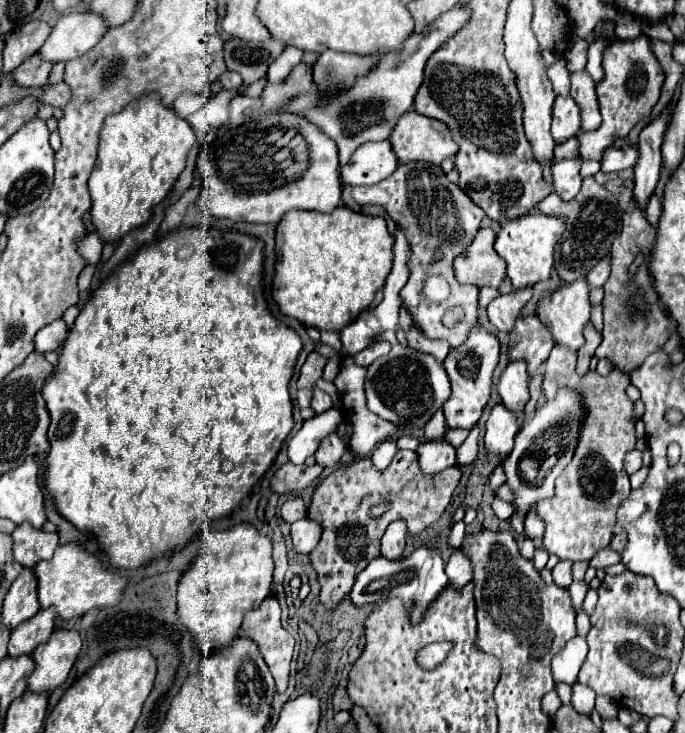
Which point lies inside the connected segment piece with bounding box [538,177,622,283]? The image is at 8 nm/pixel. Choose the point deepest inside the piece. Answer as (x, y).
(593, 219)

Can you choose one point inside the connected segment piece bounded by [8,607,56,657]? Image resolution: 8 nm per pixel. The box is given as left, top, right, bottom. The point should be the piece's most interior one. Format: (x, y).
(29, 635)

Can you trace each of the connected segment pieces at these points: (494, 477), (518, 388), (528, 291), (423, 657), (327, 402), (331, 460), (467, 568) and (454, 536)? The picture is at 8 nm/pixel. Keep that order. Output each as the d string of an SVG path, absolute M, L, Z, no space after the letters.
M498 465L494 471L492 471L492 475L490 475L490 491L492 491L492 495L496 495L496 491L500 489L500 485L504 485L506 483L506 475L502 473L502 467Z
M516 359L510 361L508 367L504 369L500 383L498 383L498 393L502 401L506 401L508 409L514 409L514 413L522 415L526 401L530 399L528 395L528 373L526 373L526 361Z
M524 287L514 293L508 293L508 295L498 295L488 305L490 323L494 323L500 331L510 331L522 311L522 307L530 301L530 297L532 297L532 287Z
M450 642L433 643L421 649L417 655L418 664L431 671L435 669L446 659L446 656L452 649L453 645Z
M314 389L314 397L312 397L312 403L310 403L312 411L318 415L318 413L324 413L332 407L332 399L328 393L320 391L320 389Z
M330 433L326 439L322 439L322 445L316 451L316 461L326 469L334 467L338 465L338 459L344 455L344 451L346 451L346 445L338 437L338 433Z
M461 552L453 553L446 563L446 575L448 575L448 585L466 585L472 581L472 563Z
M464 521L454 524L452 529L450 529L450 535L448 535L448 545L454 547L454 549L460 549L462 539L464 539L464 533L466 533L466 525Z

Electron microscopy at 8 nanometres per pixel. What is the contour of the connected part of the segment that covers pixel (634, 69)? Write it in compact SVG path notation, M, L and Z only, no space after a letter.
M638 35L636 39L626 39L626 41L614 39L604 51L602 65L604 65L604 81L600 81L596 87L600 107L602 107L602 125L594 131L578 131L576 133L576 139L580 143L580 147L578 147L580 157L596 159L596 161L602 159L602 153L606 147L610 147L610 143L614 143L618 137L626 137L638 121L642 121L650 115L650 109L656 105L656 101L660 97L660 87L662 87L662 67L658 63L658 59L654 57L654 53L650 49L650 39L646 35Z

